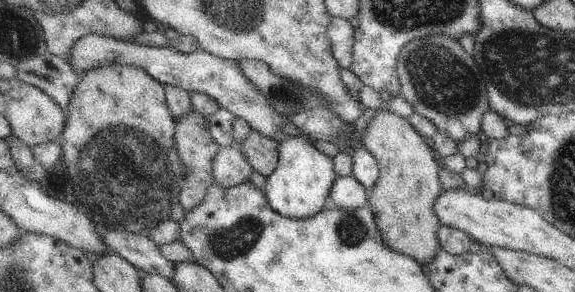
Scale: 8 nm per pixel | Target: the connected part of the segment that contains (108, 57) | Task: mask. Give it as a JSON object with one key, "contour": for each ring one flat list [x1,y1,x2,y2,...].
{"contour":[[87,35,77,40,71,48,71,52,65,56,81,77,90,68,119,63,121,65,135,65,137,68,145,68,155,80,162,85,181,87,187,91,207,94,225,110,229,110,236,117,241,117,249,122,252,129,261,132,269,138,279,142,285,138,281,128,286,120,279,116,271,106,271,102,255,88,255,85,243,74,236,60,223,60,213,54,197,49,193,54,181,54,175,48,139,46,133,42,116,39,115,37]]}

